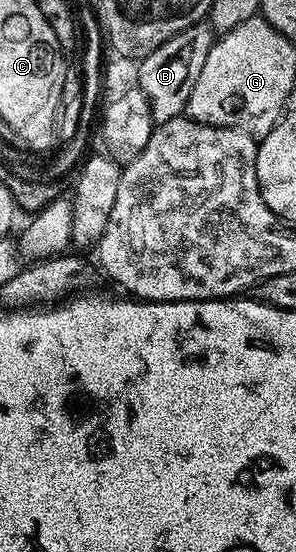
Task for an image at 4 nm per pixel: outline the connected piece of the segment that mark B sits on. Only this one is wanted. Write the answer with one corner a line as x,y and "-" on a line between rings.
200,22
181,30
181,34
173,34
173,38
169,38
169,42
157,46
157,50
153,50
153,54
138,61
137,86
149,98
151,119
155,121
156,125
169,122
186,113
189,94
193,94
193,86
197,86
197,77
201,75
201,66
205,66
205,58
209,54
212,43
211,24

